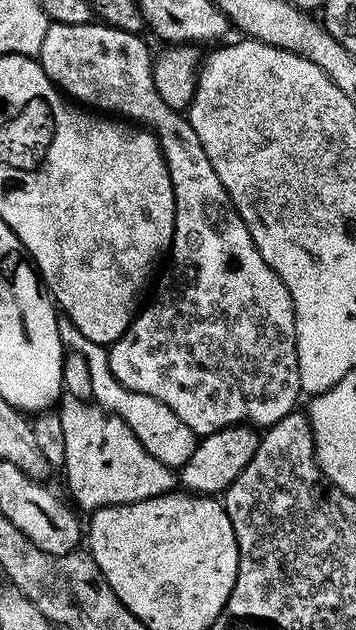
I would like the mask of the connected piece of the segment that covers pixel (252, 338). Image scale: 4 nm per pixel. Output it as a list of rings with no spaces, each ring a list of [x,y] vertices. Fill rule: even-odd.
[[[53,21],[49,23],[47,32],[42,42],[41,50],[38,55],[38,61],[46,75],[61,93],[72,95],[74,99],[81,100],[84,104],[89,104],[89,109],[101,108],[99,110],[104,114],[116,114],[121,112],[121,117],[129,116],[132,120],[141,120],[147,131],[156,136],[160,144],[161,154],[164,156],[164,166],[166,169],[166,180],[170,185],[170,196],[176,199],[176,221],[170,224],[170,254],[172,250],[172,261],[168,264],[168,269],[164,272],[164,277],[160,280],[160,285],[156,288],[156,297],[148,305],[139,309],[138,315],[133,319],[128,329],[107,349],[110,370],[113,371],[114,378],[122,382],[130,390],[138,394],[150,394],[150,398],[158,398],[158,402],[166,402],[186,426],[196,433],[197,437],[203,438],[214,434],[218,430],[228,428],[231,424],[247,424],[249,426],[259,426],[267,430],[273,424],[277,424],[282,418],[286,418],[297,407],[296,399],[302,396],[300,390],[300,379],[298,378],[298,350],[296,349],[296,315],[294,314],[294,302],[290,298],[290,290],[278,278],[278,274],[258,254],[257,237],[252,237],[253,229],[240,217],[240,212],[232,204],[230,194],[226,186],[214,174],[214,166],[210,166],[210,158],[206,158],[206,150],[202,150],[202,142],[198,142],[198,134],[190,126],[187,115],[181,114],[177,109],[170,107],[158,94],[158,86],[152,77],[153,55],[150,54],[144,39],[137,33],[120,31],[117,28],[111,28],[102,22],[89,22],[86,24],[66,24]]]

